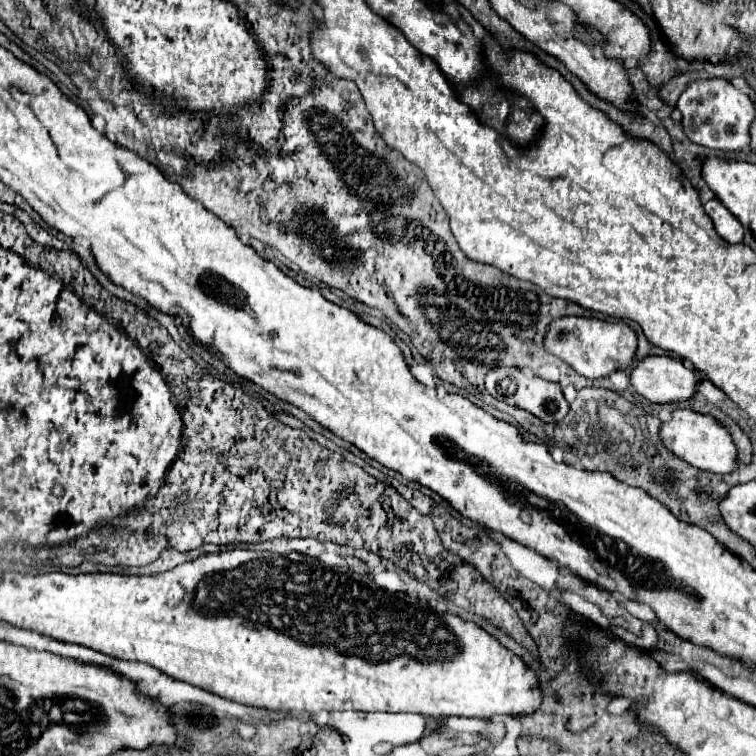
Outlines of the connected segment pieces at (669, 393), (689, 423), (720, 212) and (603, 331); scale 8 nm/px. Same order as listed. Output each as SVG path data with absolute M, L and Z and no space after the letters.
M649 356L629 372L633 388L655 404L691 400L699 378L681 360L669 356Z
M675 410L671 422L665 422L661 428L661 440L673 454L677 454L695 468L719 474L731 474L737 468L737 446L733 444L731 434L721 422L717 422L709 414L699 414L693 410Z
M713 198L705 204L705 212L713 220L715 230L723 240L727 240L731 244L743 242L743 226L737 222L737 218L717 198Z
M567 316L553 320L545 336L547 352L565 360L575 372L589 380L599 380L617 370L627 370L633 364L637 352L637 336L623 322L605 322L597 318Z

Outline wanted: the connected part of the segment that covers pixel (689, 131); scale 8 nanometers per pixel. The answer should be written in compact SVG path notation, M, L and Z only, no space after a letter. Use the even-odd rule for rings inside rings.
M723 78L697 80L681 94L677 108L683 112L683 130L699 146L721 152L743 152L749 148L749 128L755 120L753 100Z

